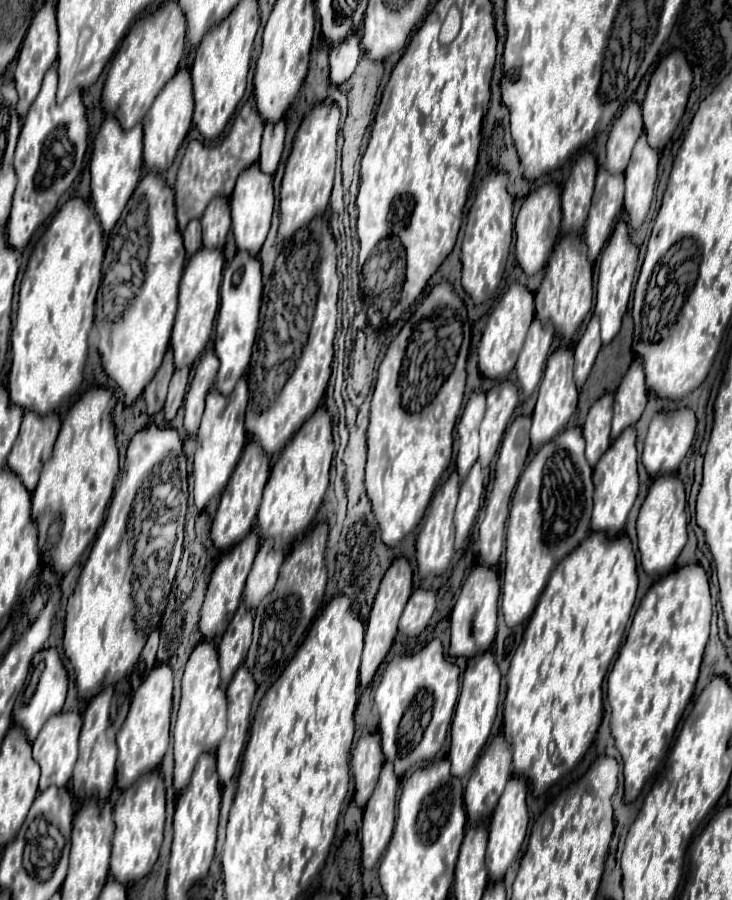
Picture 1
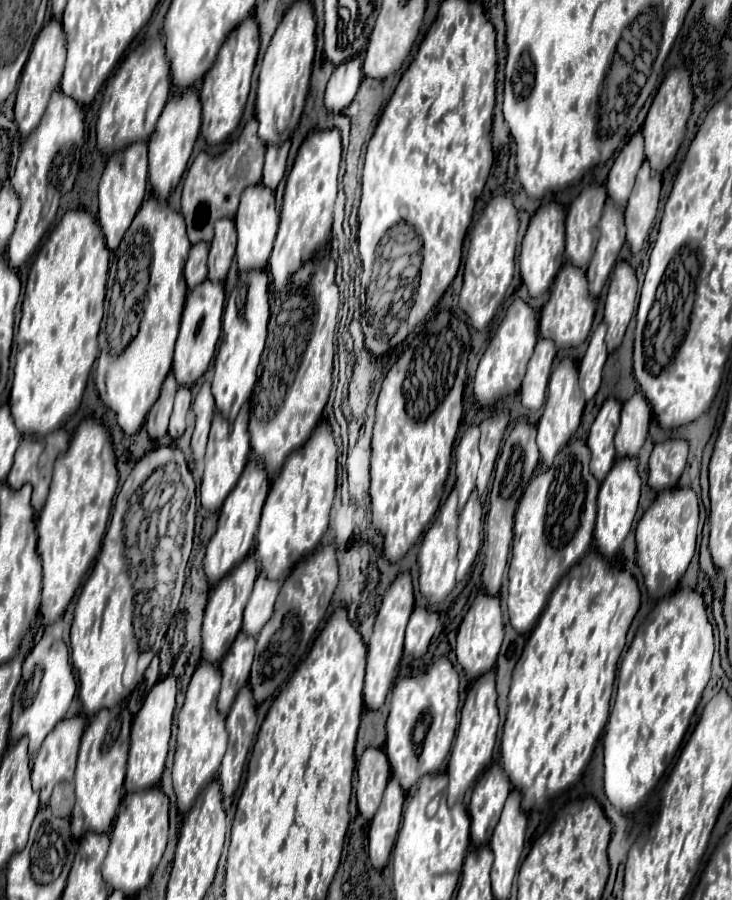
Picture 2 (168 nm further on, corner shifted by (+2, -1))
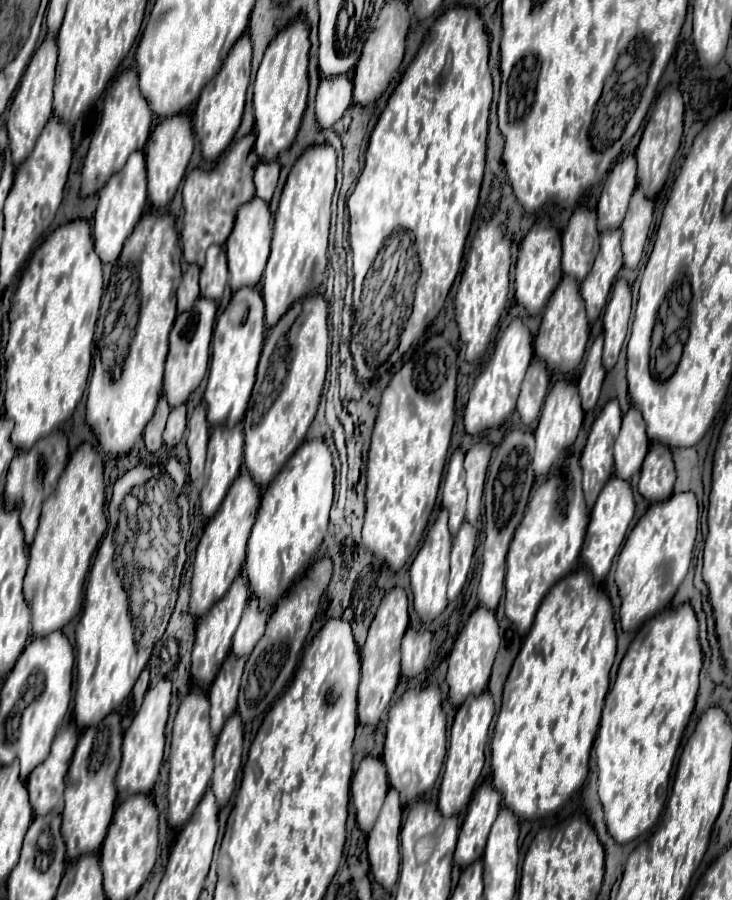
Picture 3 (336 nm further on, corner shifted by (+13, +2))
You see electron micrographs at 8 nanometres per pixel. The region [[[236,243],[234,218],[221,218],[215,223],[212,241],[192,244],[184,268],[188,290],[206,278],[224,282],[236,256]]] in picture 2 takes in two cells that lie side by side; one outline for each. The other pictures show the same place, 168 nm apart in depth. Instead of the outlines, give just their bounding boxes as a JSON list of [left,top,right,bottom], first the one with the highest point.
[[208,218,237,282],[184,242,208,290]]

